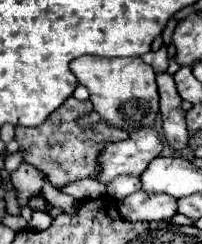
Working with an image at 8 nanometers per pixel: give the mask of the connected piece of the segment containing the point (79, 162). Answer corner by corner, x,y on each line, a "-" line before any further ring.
68,97
64,105
60,105
42,125
38,127
22,127
16,125
16,141
26,151
24,161
32,163
36,169
40,169
50,183
56,187
62,187
64,183
92,177
98,153
102,151
106,141
122,141
128,139
128,133
122,129
116,129
108,123
98,122
92,127
80,127
76,119
82,113
90,113
90,101
78,101
74,97

